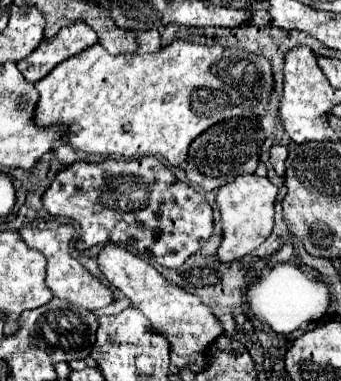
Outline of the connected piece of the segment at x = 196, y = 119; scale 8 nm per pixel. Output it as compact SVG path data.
M174 39L174 43L162 47L158 53L144 53L144 55L134 55L134 53L126 53L126 55L110 55L100 43L84 49L84 53L78 53L76 57L70 57L68 61L60 63L48 77L40 79L36 83L36 89L40 93L40 101L36 107L36 121L42 127L54 125L54 123L64 123L68 127L68 135L64 137L68 141L70 147L86 151L86 153L96 153L96 155L112 155L112 157L122 157L122 159L132 159L132 157L140 157L140 155L154 155L154 157L162 157L166 159L170 165L182 165L188 157L188 145L200 135L204 133L204 129L232 119L232 117L262 117L266 115L266 105L270 101L270 95L274 91L274 77L272 77L272 65L266 57L244 51L244 49L234 49L234 47L206 47L206 45L196 45L190 41L182 41L182 39Z

